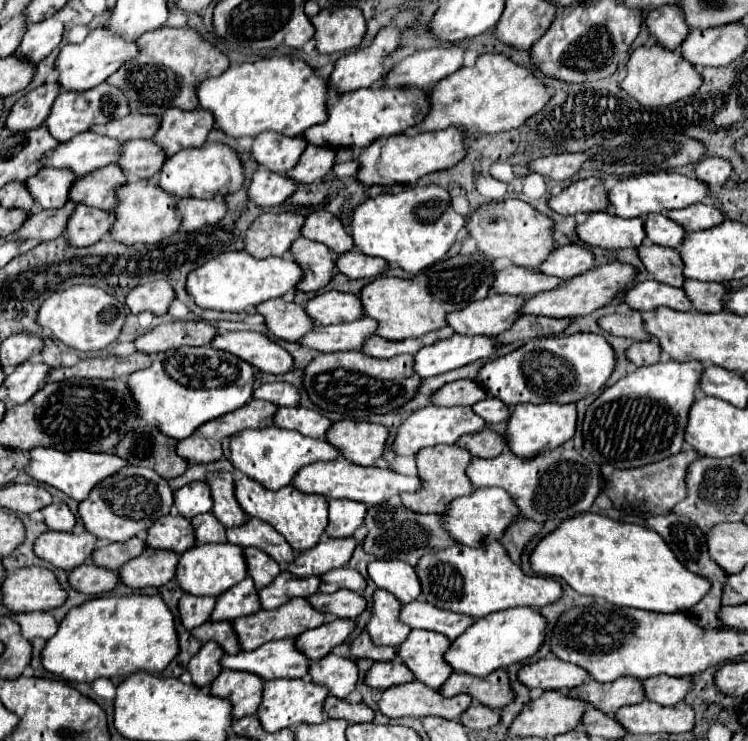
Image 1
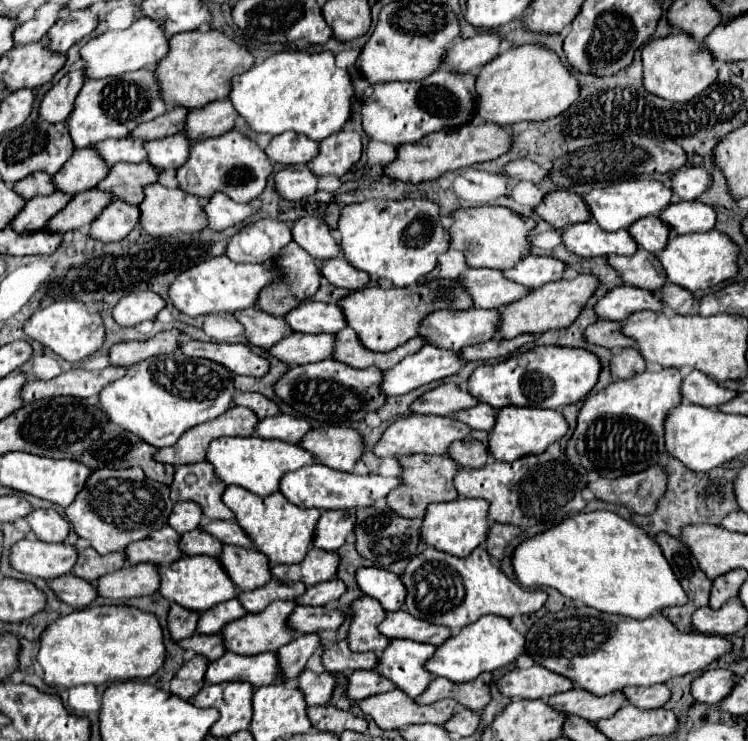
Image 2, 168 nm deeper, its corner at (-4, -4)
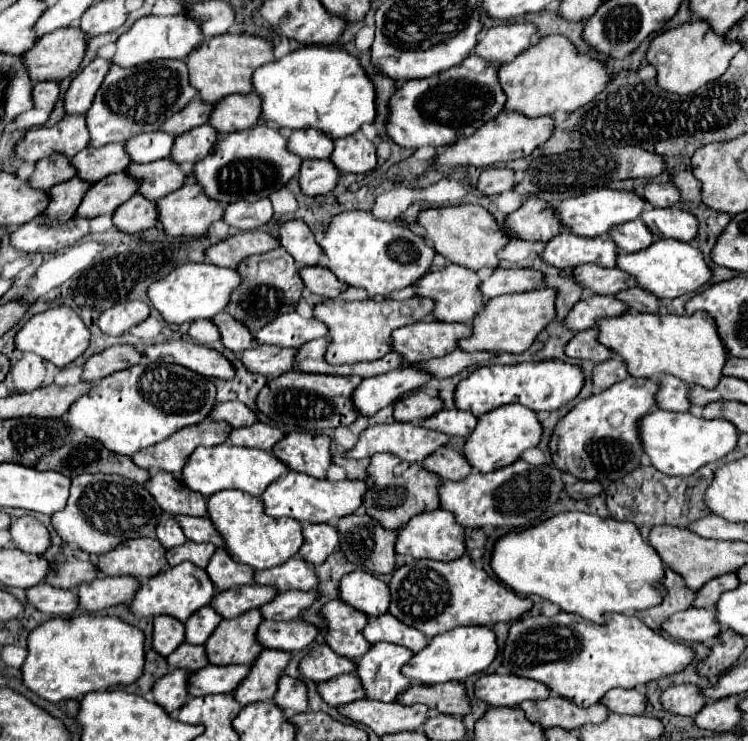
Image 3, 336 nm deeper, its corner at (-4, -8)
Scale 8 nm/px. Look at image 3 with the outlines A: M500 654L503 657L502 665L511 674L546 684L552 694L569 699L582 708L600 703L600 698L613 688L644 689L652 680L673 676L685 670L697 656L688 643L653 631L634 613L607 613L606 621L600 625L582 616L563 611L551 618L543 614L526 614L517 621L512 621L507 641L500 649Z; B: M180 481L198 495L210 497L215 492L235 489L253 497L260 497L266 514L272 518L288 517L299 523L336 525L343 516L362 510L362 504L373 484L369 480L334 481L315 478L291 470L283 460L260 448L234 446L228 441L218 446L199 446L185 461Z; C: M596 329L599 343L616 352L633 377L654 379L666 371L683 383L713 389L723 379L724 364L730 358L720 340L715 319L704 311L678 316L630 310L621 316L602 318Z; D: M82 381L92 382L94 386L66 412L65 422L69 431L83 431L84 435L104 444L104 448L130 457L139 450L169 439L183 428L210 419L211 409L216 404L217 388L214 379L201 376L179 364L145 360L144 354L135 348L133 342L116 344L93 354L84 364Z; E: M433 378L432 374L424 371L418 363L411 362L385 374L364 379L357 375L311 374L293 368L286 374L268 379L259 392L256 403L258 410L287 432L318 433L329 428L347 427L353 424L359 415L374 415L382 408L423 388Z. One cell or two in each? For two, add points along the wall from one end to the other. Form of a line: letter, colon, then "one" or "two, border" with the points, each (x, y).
A: one
B: two, border (290, 469), (277, 477), (260, 494), (260, 497)
C: one
D: two, border (144, 360), (110, 373), (94, 383)
E: two, border (364, 379), (354, 389), (351, 396), (352, 403), (360, 414)

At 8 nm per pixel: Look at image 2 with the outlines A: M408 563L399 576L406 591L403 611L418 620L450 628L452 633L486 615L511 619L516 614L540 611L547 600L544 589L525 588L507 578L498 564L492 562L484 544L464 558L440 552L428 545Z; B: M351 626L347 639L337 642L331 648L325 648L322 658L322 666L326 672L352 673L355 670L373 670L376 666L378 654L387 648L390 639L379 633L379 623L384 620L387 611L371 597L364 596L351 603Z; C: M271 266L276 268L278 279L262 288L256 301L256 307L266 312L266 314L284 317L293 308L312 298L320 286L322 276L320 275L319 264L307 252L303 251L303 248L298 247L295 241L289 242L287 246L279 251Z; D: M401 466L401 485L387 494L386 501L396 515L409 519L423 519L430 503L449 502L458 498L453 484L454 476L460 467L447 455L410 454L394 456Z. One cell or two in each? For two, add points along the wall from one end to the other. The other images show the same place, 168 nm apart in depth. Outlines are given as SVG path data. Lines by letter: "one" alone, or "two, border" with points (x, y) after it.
A: one
B: two, border (347, 639), (347, 645), (353, 651), (372, 651), (377, 655)
C: one
D: one

